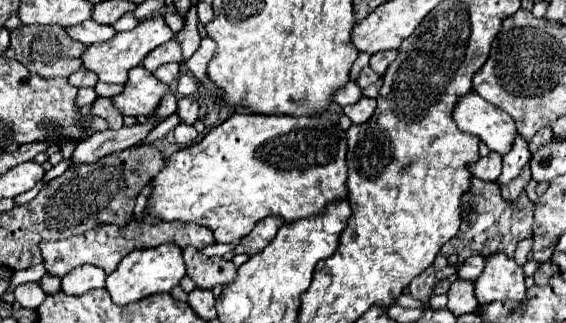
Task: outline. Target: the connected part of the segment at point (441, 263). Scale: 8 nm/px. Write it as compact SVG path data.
M476 177L470 179L470 189L462 195L462 229L458 233L458 237L462 237L462 241L448 241L440 253L434 259L434 269L428 273L424 271L420 277L416 277L410 283L410 295L414 295L420 301L428 301L432 295L432 287L436 285L436 281L444 279L444 269L442 267L452 267L450 273L454 273L454 265L448 263L450 255L458 255L458 257L470 257L480 253L482 257L492 255L492 253L506 253L508 257L514 255L516 243L520 239L532 237L532 215L534 215L534 203L526 197L520 195L520 199L516 203L508 203L502 195L500 195L500 187L496 183L488 183L488 181L480 181Z

